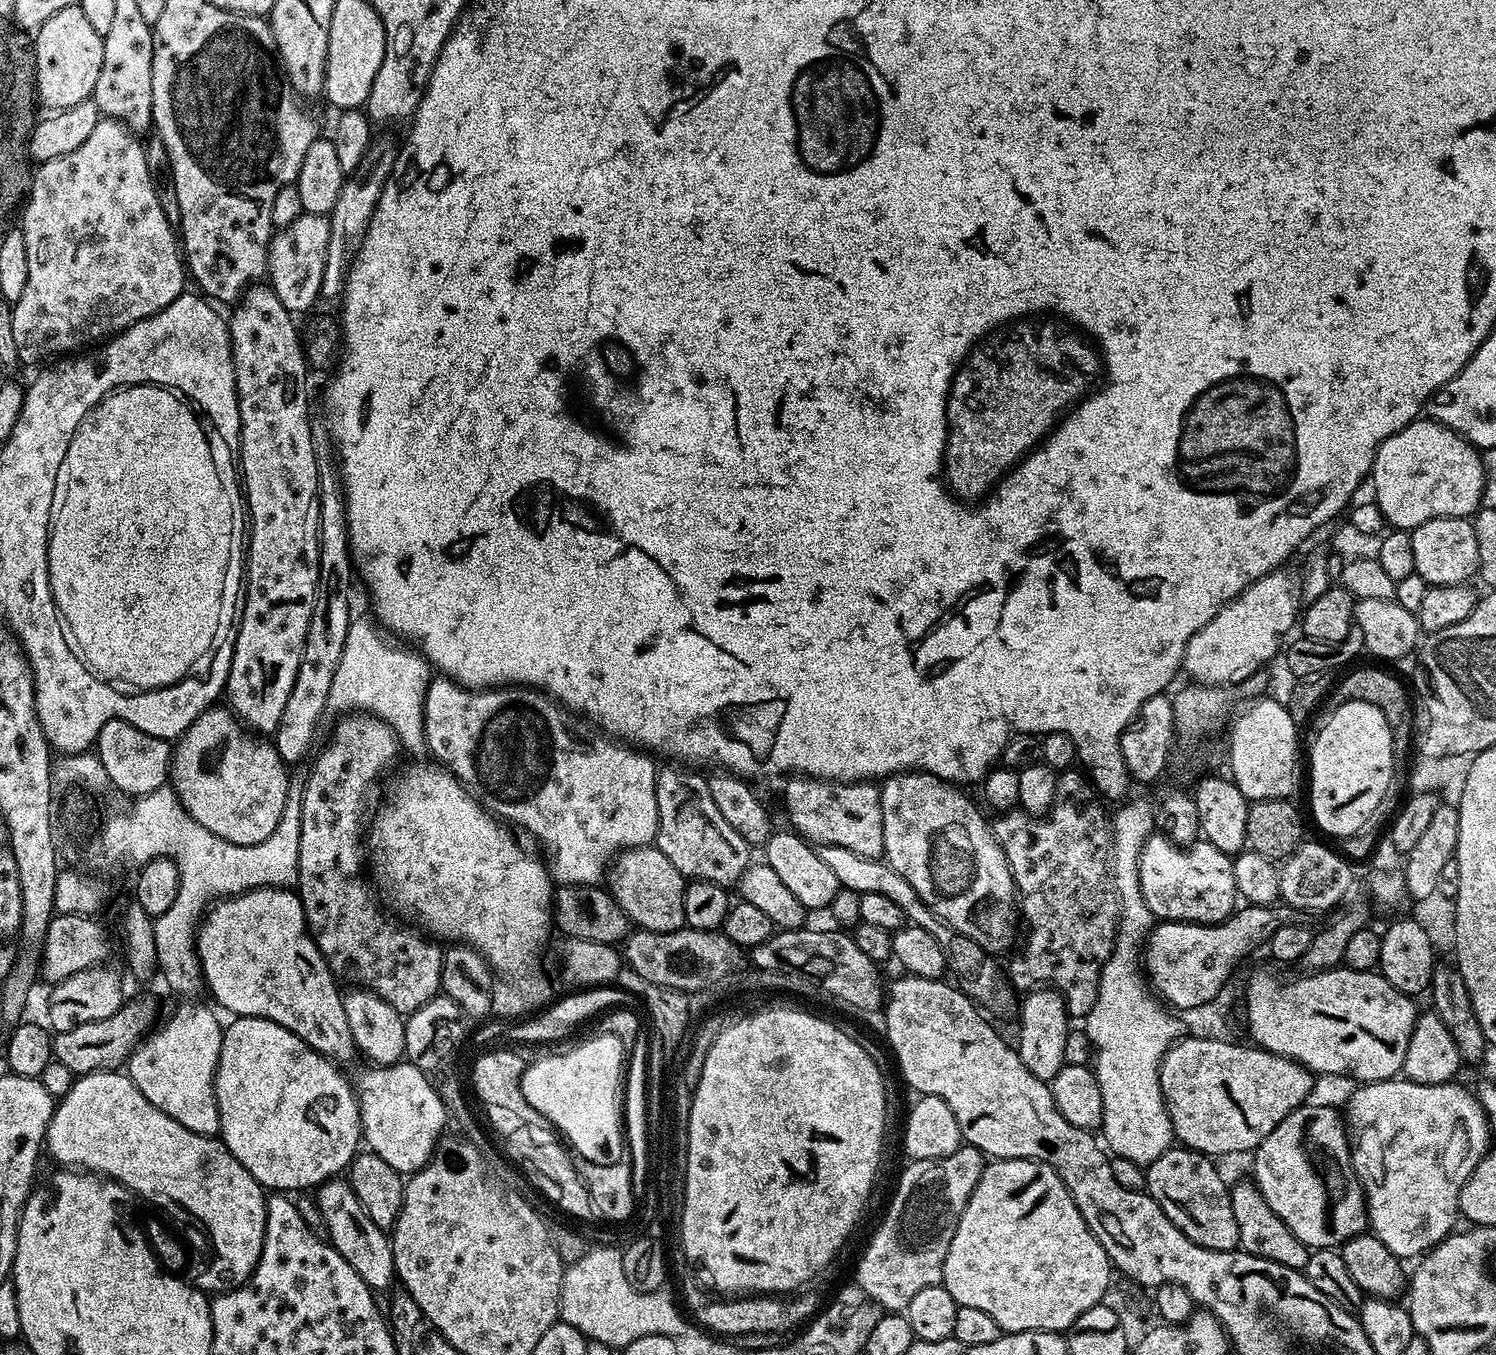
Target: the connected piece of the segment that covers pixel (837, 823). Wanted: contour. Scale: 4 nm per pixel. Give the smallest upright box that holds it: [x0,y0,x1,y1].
[784,774,884,858]

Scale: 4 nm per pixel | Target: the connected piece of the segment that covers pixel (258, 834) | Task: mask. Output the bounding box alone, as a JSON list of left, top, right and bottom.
[170,706,290,846]

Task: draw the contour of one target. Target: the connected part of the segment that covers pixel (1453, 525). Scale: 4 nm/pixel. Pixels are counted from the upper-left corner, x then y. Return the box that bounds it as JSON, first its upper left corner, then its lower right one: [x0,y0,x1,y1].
[1411,516,1480,586]

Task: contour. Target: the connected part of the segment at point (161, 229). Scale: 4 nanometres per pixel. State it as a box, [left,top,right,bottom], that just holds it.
[11,118,186,365]

